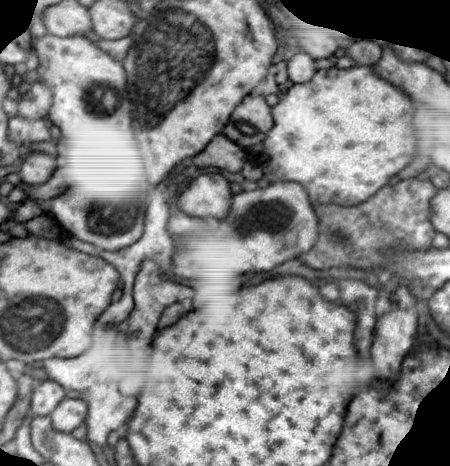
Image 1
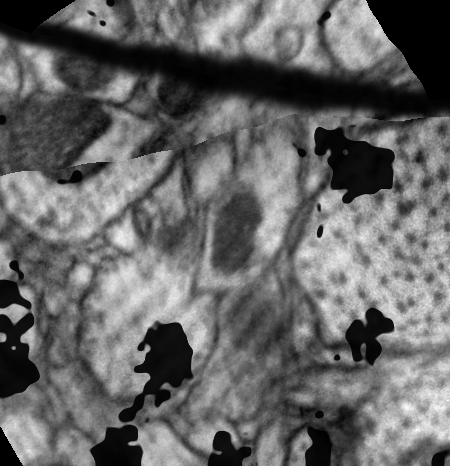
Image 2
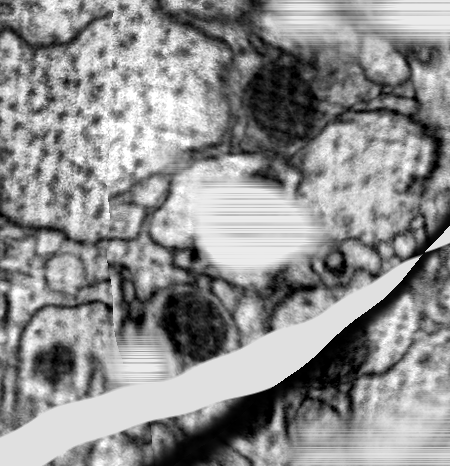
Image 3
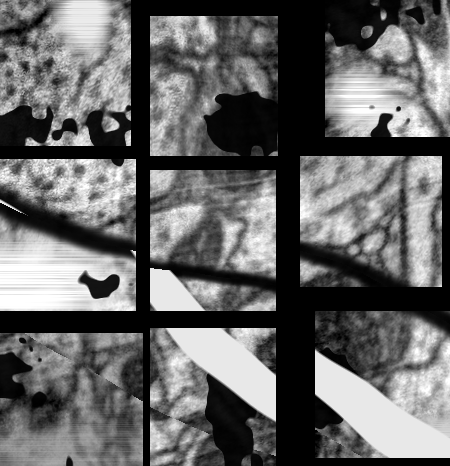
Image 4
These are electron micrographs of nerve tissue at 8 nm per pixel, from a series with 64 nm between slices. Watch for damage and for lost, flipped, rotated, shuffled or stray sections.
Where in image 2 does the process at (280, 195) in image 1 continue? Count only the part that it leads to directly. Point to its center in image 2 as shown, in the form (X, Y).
(245, 230)

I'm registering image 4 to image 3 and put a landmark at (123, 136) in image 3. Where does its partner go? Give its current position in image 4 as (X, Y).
(84, 188)

